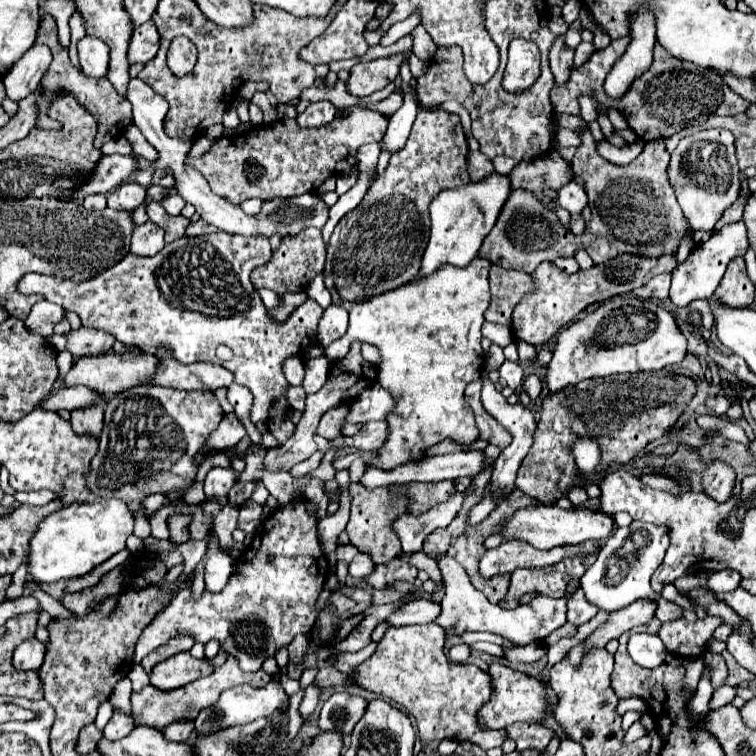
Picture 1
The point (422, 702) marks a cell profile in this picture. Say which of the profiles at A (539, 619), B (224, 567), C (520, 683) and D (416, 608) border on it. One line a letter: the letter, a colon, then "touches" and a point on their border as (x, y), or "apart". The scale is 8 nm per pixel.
A: touches (439, 625)
B: apart
C: touches (483, 705)
D: touches (412, 624)

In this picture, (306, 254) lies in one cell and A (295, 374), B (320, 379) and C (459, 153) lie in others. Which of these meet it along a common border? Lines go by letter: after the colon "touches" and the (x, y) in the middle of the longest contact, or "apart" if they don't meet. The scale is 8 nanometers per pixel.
A: apart
B: apart
C: touches (325, 259)

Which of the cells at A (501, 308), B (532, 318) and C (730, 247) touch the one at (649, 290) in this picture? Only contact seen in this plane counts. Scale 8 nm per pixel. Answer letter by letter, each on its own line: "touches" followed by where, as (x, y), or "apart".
A: apart
B: touches (649, 280)
C: touches (670, 286)

